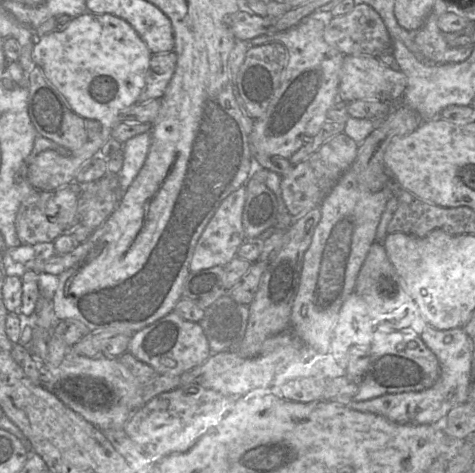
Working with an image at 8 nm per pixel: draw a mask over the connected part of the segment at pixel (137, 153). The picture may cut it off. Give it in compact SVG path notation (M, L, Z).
M151 133L134 136L123 143L123 165L118 174L119 187L125 193L143 167L151 144Z

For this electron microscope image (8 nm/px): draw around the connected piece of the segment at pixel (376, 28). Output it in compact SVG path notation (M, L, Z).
M360 3L346 15L334 17L324 29L324 40L344 56L379 58L392 50L392 39L379 14Z

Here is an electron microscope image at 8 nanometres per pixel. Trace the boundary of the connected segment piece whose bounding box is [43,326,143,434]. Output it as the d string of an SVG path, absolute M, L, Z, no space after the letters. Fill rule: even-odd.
M57 326L48 342L43 368L55 378L57 398L103 434L124 431L131 417L143 406L142 389L120 360L77 355L57 333Z

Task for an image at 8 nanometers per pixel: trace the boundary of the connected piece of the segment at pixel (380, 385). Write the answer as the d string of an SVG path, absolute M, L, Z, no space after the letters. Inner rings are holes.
M373 328L364 338L368 346L367 363L361 376L352 380L356 392L354 401L367 400L384 393L422 390L431 386L437 377L437 363L413 329Z

